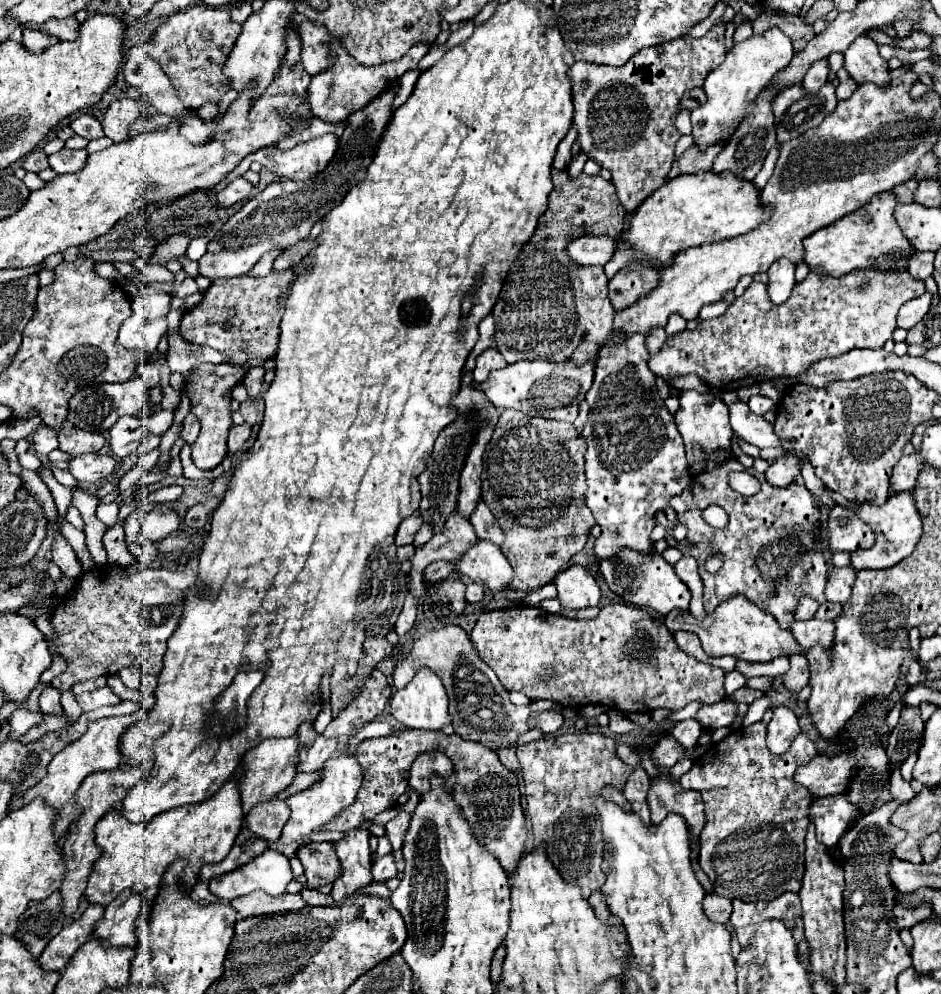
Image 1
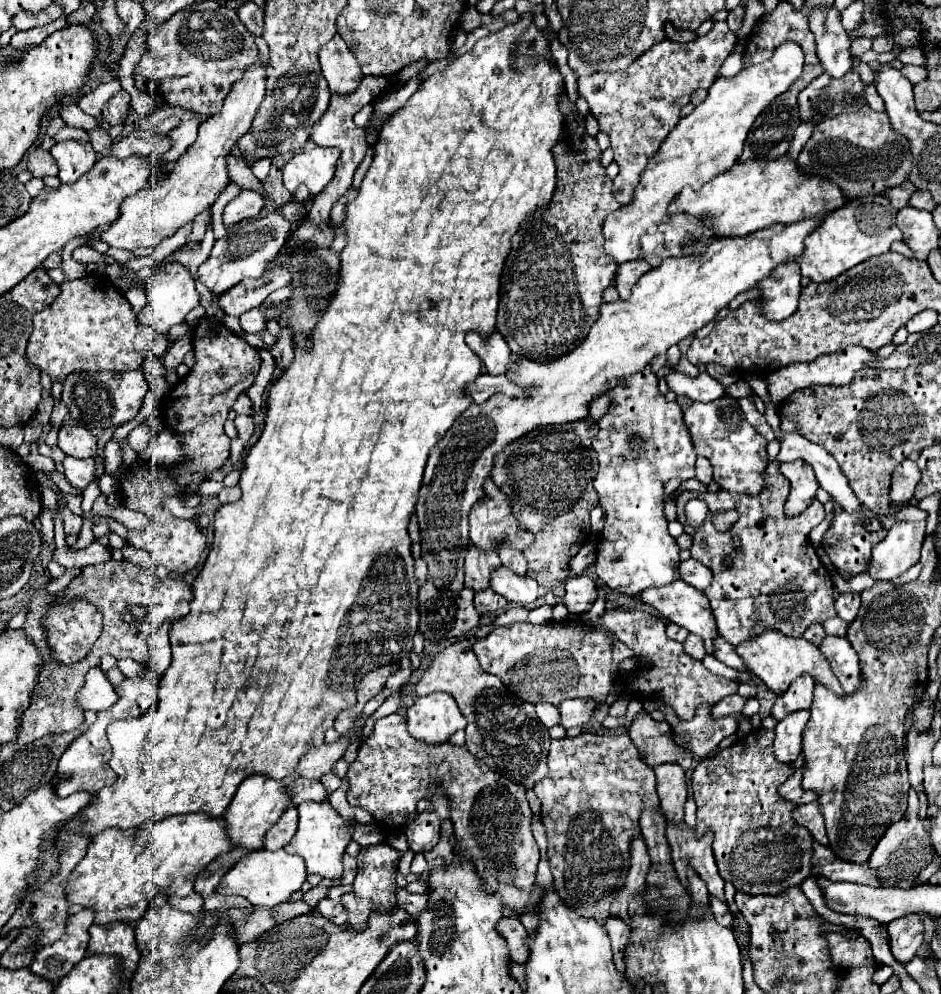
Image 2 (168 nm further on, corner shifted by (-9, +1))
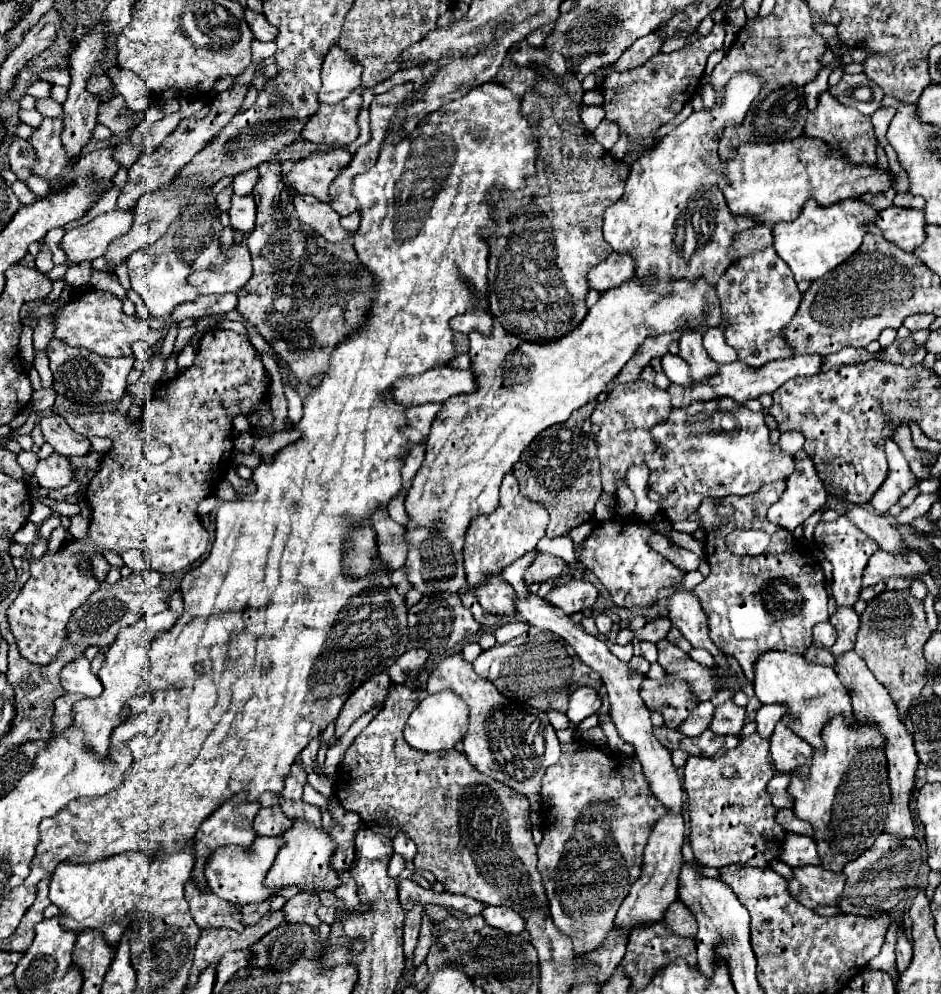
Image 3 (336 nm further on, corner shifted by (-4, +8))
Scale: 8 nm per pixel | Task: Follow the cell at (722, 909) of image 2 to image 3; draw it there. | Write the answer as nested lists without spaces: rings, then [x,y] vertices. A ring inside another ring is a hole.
[[[673,902],[665,916],[663,922],[667,924],[667,928],[675,934],[675,936],[683,936],[683,938],[695,938],[697,934],[697,920],[691,914],[691,910],[683,904],[683,902]]]

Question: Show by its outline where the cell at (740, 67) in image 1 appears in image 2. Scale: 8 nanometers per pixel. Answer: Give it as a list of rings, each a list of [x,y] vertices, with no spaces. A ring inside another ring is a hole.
[[[784,41],[776,47],[768,61],[750,65],[734,77],[718,77],[708,89],[708,97],[694,107],[690,115],[678,121],[662,143],[660,153],[650,159],[632,203],[606,217],[602,229],[604,253],[614,261],[646,259],[652,267],[656,267],[668,257],[704,251],[714,239],[710,239],[710,235],[698,227],[698,219],[690,219],[690,215],[674,215],[674,219],[670,219],[670,215],[666,215],[670,199],[674,199],[684,185],[698,189],[738,161],[752,123],[780,93],[788,91],[794,79],[802,73],[802,63],[804,55],[800,45]]]

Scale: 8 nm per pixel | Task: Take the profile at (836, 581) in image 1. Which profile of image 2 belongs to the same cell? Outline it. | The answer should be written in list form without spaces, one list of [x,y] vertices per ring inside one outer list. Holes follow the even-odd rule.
[[[846,591],[836,597],[836,613],[842,619],[846,619],[848,623],[854,621],[858,607],[860,607],[860,593],[856,593],[856,591]]]

